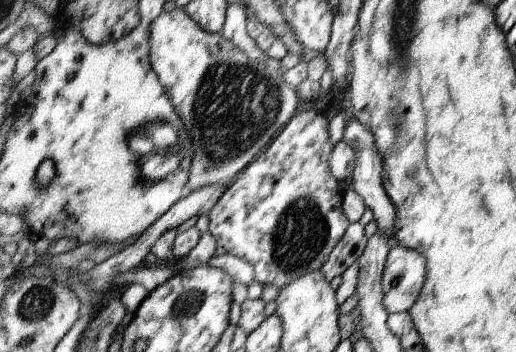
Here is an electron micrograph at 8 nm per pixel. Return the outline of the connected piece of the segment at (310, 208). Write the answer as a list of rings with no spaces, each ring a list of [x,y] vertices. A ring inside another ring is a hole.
[[[312,109],[309,111],[304,110],[298,113],[296,117],[292,117],[291,123],[283,129],[283,132],[280,133],[270,145],[268,145],[268,149],[265,149],[264,153],[260,153],[255,160],[252,160],[251,164],[248,164],[232,183],[227,186],[224,197],[210,213],[211,221],[209,229],[213,233],[214,239],[217,240],[220,246],[226,249],[226,253],[230,253],[230,255],[239,257],[252,264],[255,271],[255,281],[262,283],[264,286],[273,285],[283,288],[285,285],[291,284],[292,281],[296,281],[299,277],[304,277],[304,275],[308,275],[322,268],[323,265],[327,263],[331,251],[336,247],[340,239],[342,239],[346,228],[351,225],[342,210],[342,196],[344,191],[342,191],[339,181],[331,174],[329,168],[329,157],[333,145],[330,141],[328,126],[329,119],[322,117],[322,114],[312,111]]]

